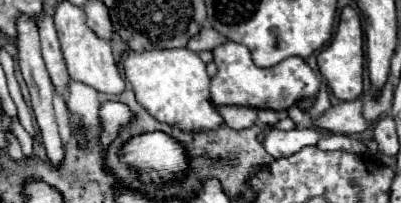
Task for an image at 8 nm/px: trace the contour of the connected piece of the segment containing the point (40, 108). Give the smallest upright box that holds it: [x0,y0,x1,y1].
[17,16,65,166]

